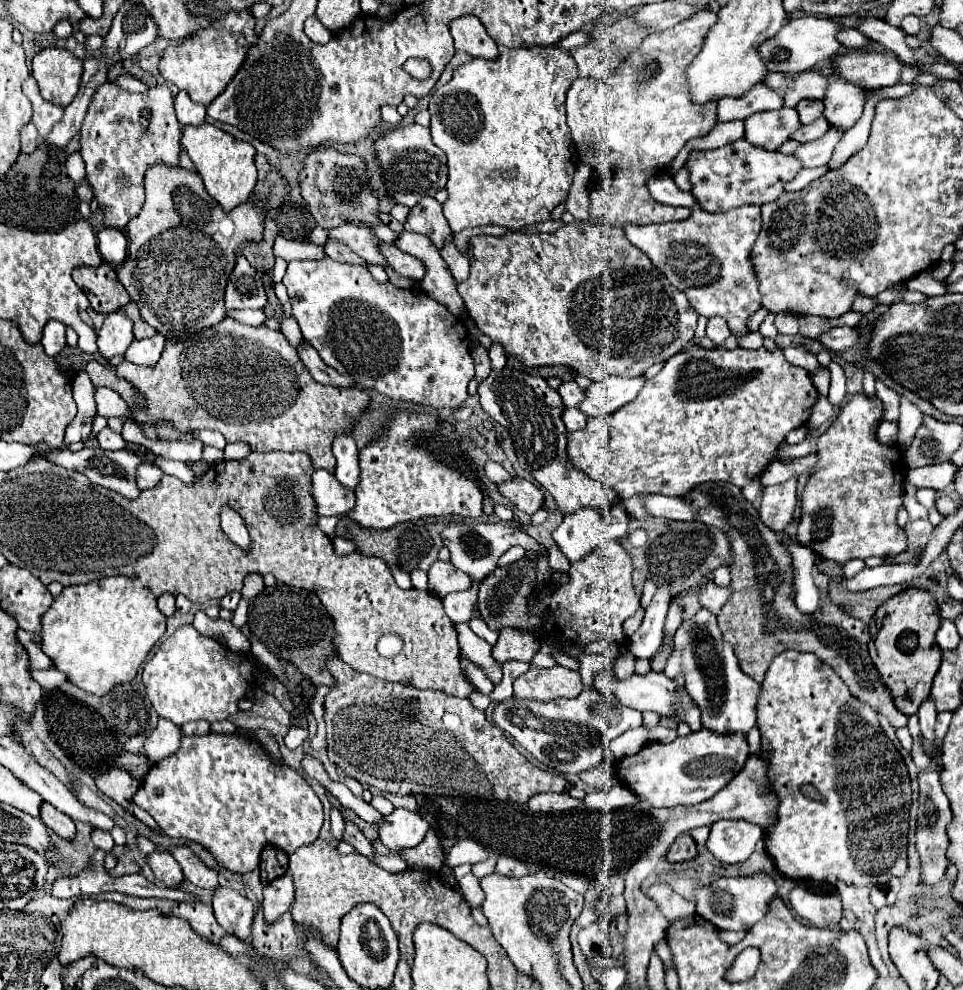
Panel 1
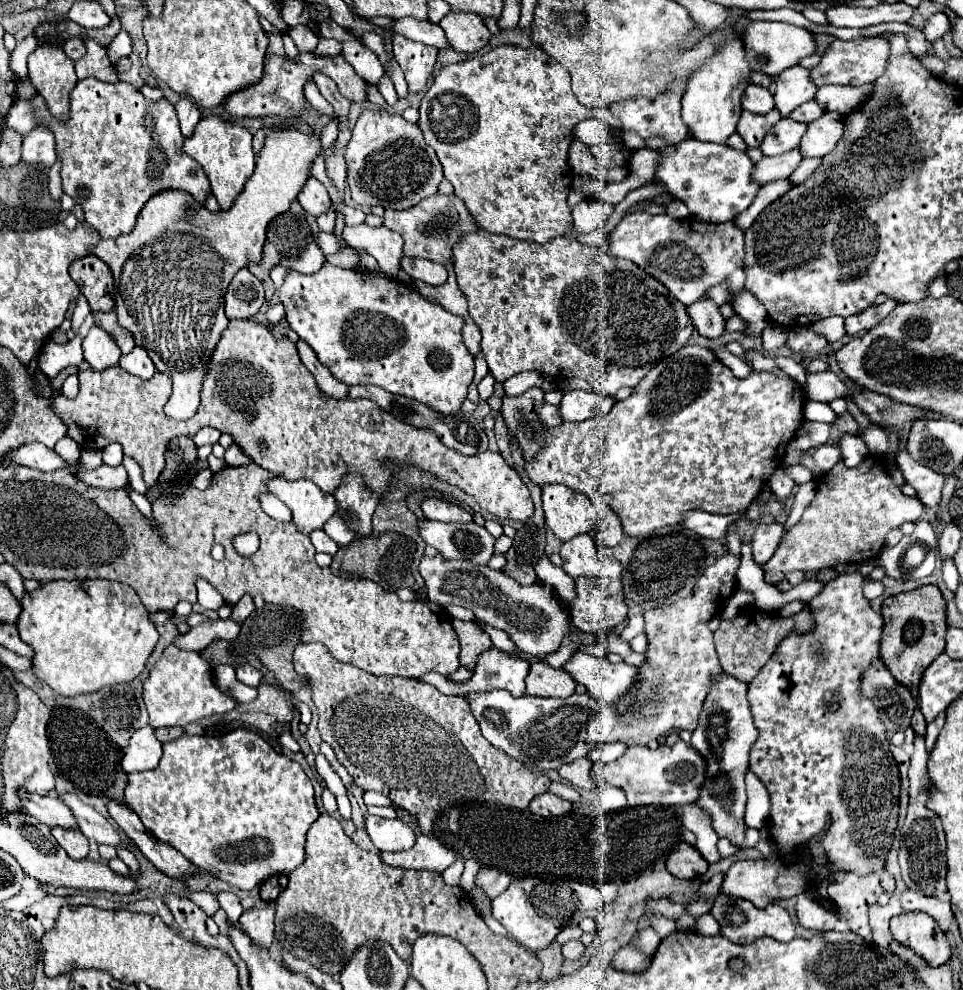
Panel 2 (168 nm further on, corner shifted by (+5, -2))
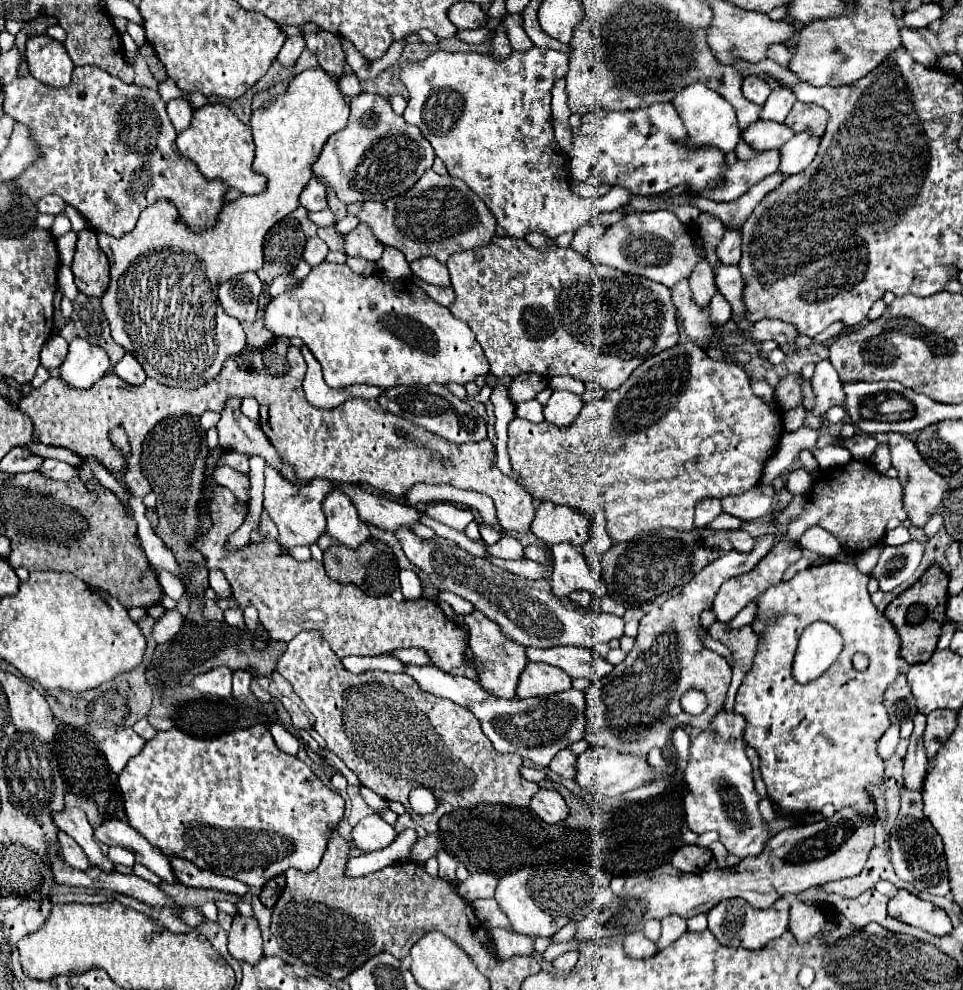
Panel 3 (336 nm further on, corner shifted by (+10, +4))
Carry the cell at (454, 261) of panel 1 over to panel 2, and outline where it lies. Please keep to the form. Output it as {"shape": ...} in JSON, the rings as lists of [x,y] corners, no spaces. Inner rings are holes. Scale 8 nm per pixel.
{"shape":[[[329,262],[315,274],[291,272],[277,294],[285,304],[291,330],[315,350],[335,380],[349,386],[373,384],[429,404],[437,412],[459,412],[475,368],[463,344],[461,316],[453,316],[385,274],[343,270]]]}

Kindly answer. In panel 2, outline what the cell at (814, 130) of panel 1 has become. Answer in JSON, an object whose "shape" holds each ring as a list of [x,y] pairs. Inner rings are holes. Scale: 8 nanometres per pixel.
{"shape":[[[783,118],[769,130],[769,134],[761,142],[759,150],[765,156],[779,156],[783,152],[789,152],[799,146],[801,134],[805,132],[805,128],[807,128],[807,124],[795,122],[791,118]]]}

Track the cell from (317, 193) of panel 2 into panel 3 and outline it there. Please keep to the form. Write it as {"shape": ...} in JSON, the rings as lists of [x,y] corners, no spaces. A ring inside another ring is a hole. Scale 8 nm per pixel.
{"shape":[[[312,178],[308,184],[306,184],[306,188],[304,188],[304,192],[300,194],[300,204],[308,210],[308,212],[318,212],[318,210],[322,210],[322,208],[326,208],[326,190],[324,190],[324,186],[316,180],[316,178]]]}

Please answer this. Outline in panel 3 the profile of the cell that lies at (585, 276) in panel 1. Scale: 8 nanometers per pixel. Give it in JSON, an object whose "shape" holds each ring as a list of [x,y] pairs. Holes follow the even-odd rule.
{"shape":[[[496,236],[488,246],[454,254],[446,266],[456,292],[450,310],[456,318],[466,320],[476,334],[490,362],[490,372],[498,378],[536,372],[546,378],[572,376],[582,382],[594,380],[606,390],[616,390],[644,360],[676,346],[680,338],[676,308],[664,284],[612,270],[610,266],[592,264],[586,254],[570,246],[562,248],[552,242],[548,248],[540,250],[526,240]]]}

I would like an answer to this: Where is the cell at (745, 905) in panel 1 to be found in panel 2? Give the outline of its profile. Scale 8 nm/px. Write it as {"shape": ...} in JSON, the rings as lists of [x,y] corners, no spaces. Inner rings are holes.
{"shape":[[[719,896],[711,908],[711,914],[715,916],[715,920],[721,926],[721,936],[729,938],[735,944],[747,946],[763,936],[771,936],[779,942],[789,942],[791,938],[795,938],[795,924],[793,924],[791,916],[787,914],[787,910],[781,908],[779,904],[771,904],[769,908],[759,910],[753,904],[749,904],[747,900],[729,900],[727,896]]]}

